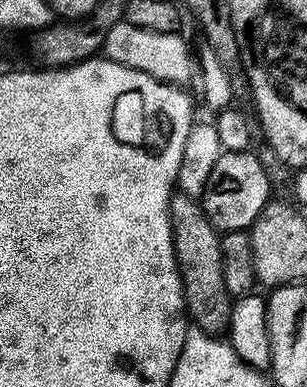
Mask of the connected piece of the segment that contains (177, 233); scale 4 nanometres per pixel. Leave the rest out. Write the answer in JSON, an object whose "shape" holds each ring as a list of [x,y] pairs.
{"shape":[[[185,195],[173,196],[172,242],[184,284],[184,308],[191,324],[202,333],[223,334],[228,328],[234,297],[228,293],[223,278],[221,234],[200,208],[199,200]]]}

